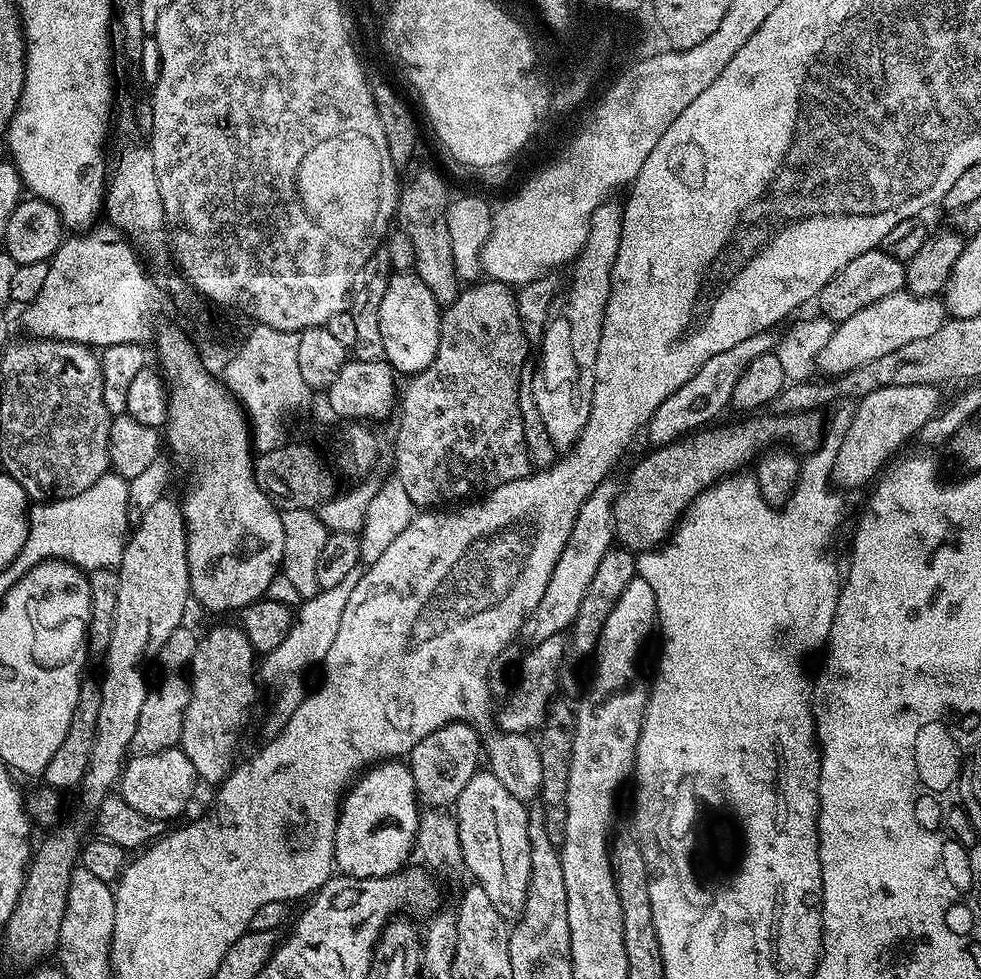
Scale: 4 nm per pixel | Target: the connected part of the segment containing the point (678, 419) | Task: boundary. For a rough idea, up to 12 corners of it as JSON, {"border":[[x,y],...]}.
{"border":[[771,331],[714,354],[646,425],[649,445],[675,444],[731,405]]}

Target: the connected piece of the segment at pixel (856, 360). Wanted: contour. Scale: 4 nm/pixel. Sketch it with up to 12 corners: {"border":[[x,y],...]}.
{"border":[[901,290],[831,329],[832,378],[944,325],[936,296]]}

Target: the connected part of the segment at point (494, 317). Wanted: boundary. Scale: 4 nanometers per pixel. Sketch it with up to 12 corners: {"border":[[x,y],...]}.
{"border":[[516,292],[440,314],[403,385],[395,479],[417,509],[529,475]]}

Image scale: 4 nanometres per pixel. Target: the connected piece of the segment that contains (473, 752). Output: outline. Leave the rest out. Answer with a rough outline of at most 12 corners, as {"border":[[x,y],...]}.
{"border":[[453,722],[410,753],[421,805],[451,809],[482,764],[482,736]]}

